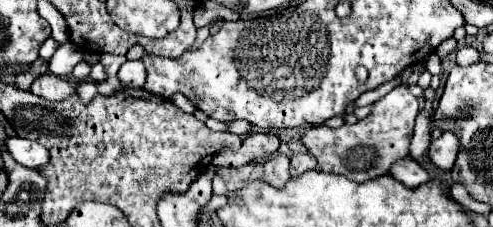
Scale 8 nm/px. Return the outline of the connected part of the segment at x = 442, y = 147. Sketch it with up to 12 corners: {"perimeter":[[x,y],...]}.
{"perimeter":[[445,131],[429,145],[431,161],[451,171],[459,139]]}

